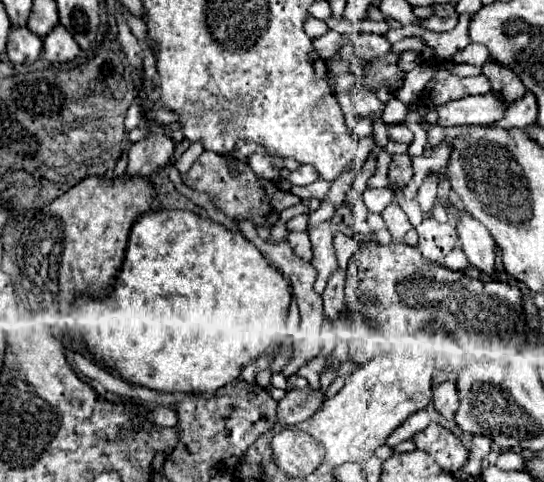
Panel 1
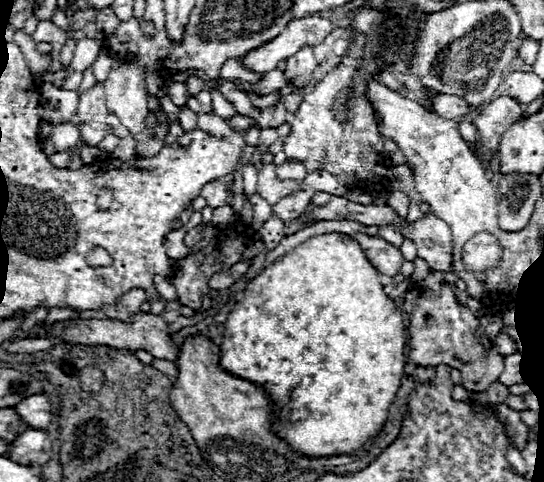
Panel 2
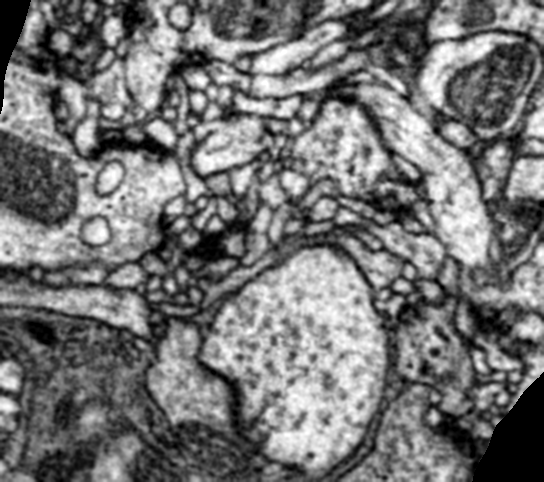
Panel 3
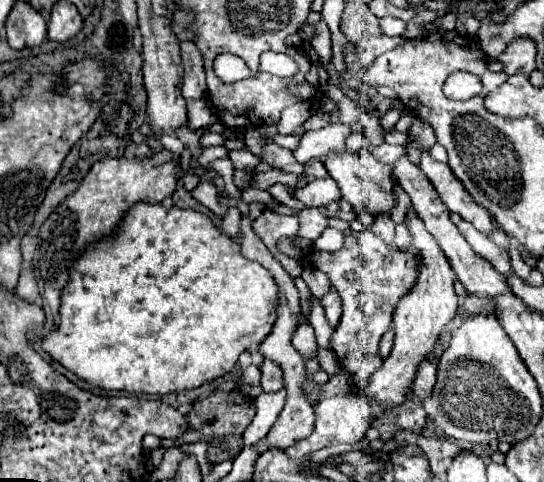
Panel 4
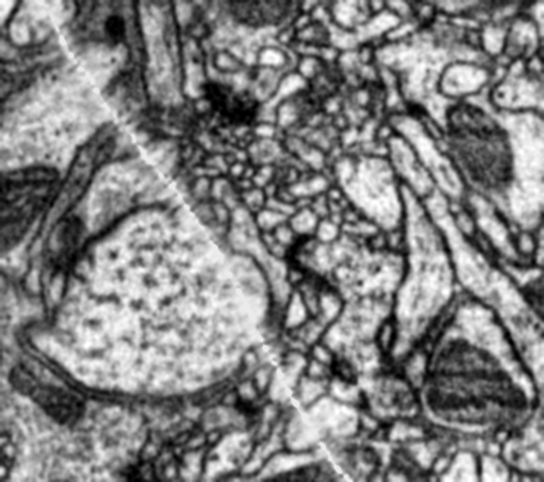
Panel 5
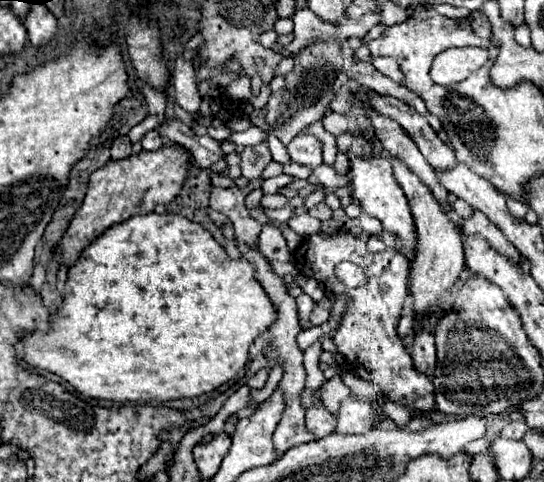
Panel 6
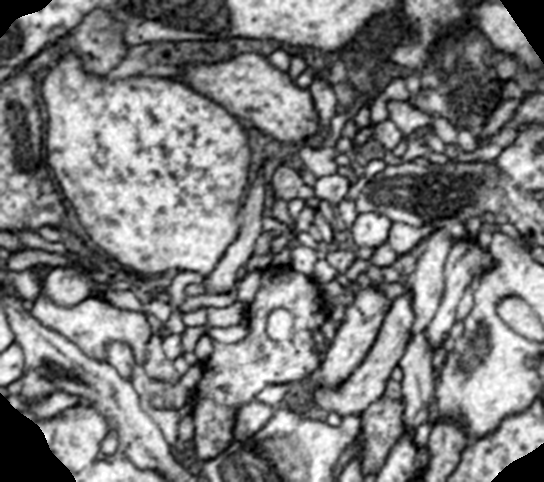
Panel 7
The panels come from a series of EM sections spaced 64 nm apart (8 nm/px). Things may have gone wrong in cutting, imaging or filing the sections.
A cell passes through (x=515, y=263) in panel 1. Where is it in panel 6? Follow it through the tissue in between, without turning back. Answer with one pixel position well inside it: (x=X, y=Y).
(x=503, y=135)

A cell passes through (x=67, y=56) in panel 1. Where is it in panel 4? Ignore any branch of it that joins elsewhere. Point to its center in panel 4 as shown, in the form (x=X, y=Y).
(x=66, y=23)

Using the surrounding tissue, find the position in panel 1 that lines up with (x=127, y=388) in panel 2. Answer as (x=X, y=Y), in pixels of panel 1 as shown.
(x=97, y=124)

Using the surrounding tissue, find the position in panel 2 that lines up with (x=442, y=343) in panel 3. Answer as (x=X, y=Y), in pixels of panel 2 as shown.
(x=454, y=320)

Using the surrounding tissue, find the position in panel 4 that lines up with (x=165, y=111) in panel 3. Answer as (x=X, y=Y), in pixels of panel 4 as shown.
(x=364, y=100)

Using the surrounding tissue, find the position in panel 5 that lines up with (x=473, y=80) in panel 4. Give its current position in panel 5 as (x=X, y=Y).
(x=470, y=75)

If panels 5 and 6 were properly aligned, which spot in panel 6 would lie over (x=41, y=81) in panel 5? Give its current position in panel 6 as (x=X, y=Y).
(x=24, y=98)

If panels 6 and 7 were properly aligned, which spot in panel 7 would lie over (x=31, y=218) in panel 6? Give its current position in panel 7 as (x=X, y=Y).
(x=175, y=19)

